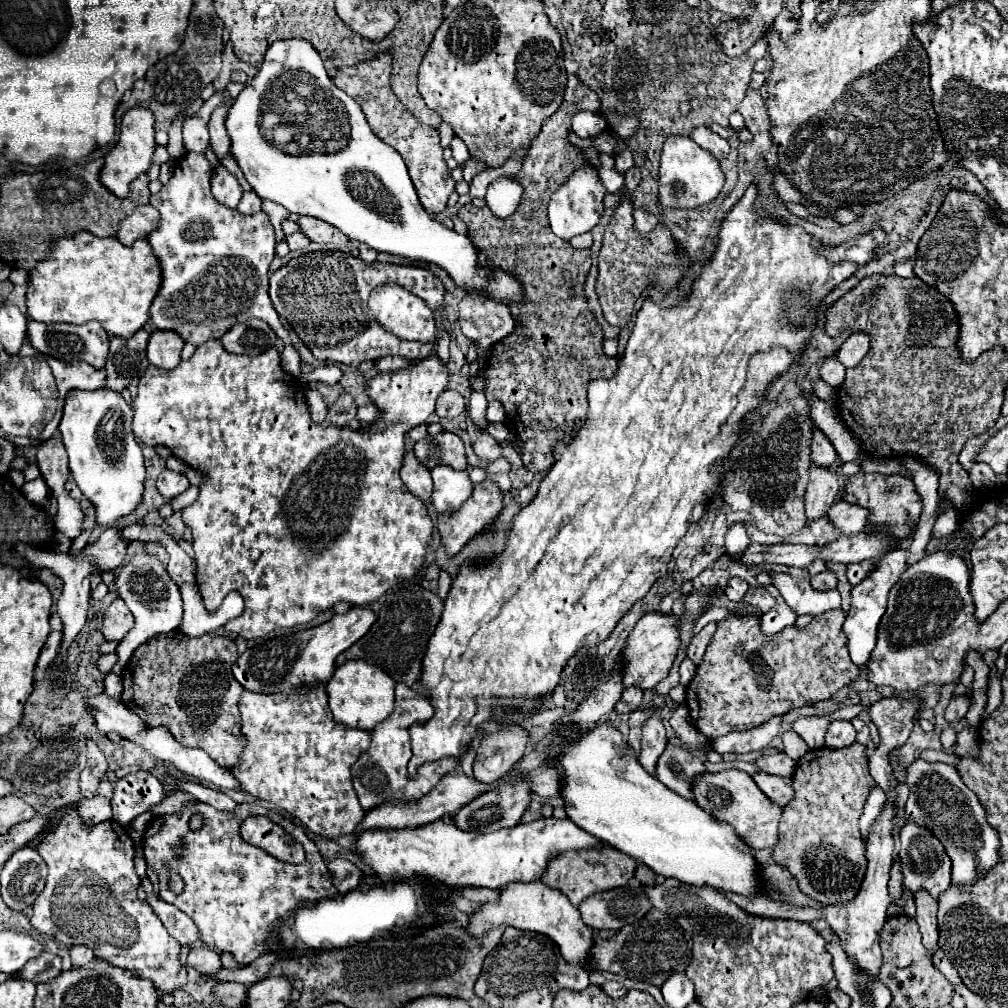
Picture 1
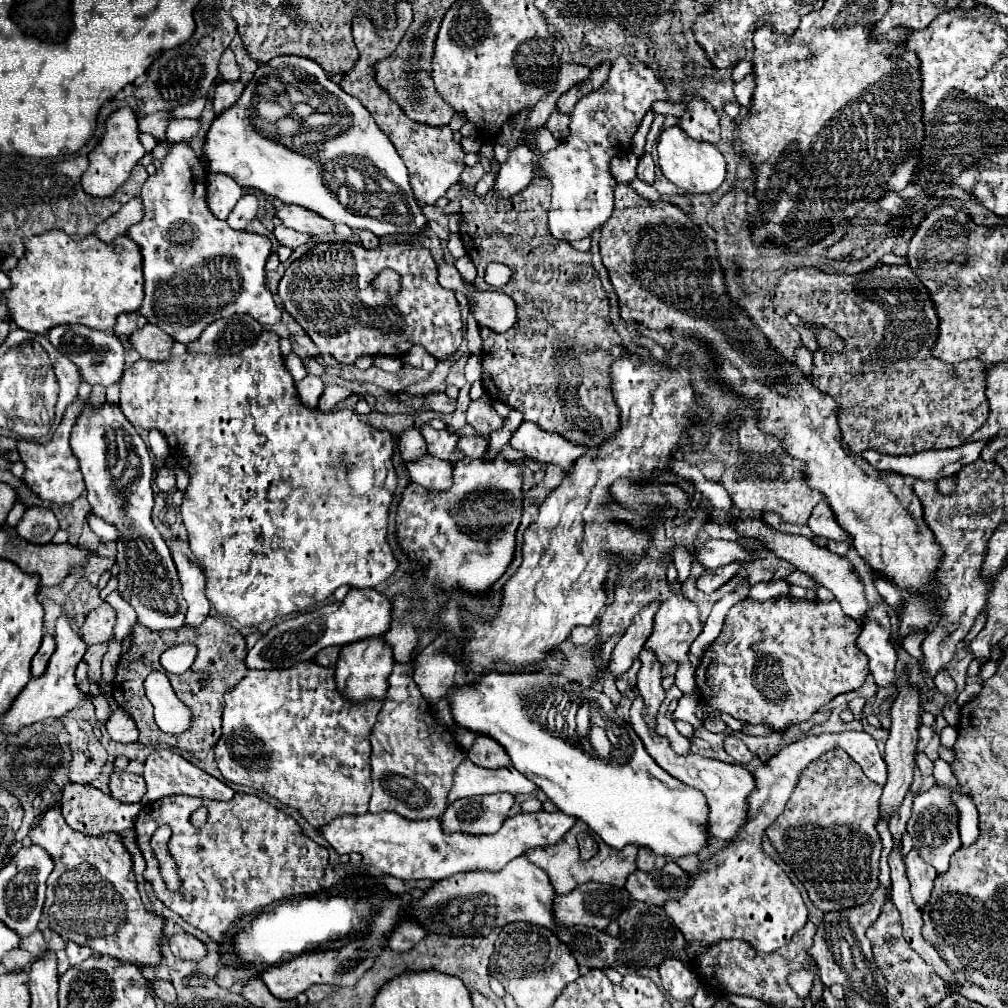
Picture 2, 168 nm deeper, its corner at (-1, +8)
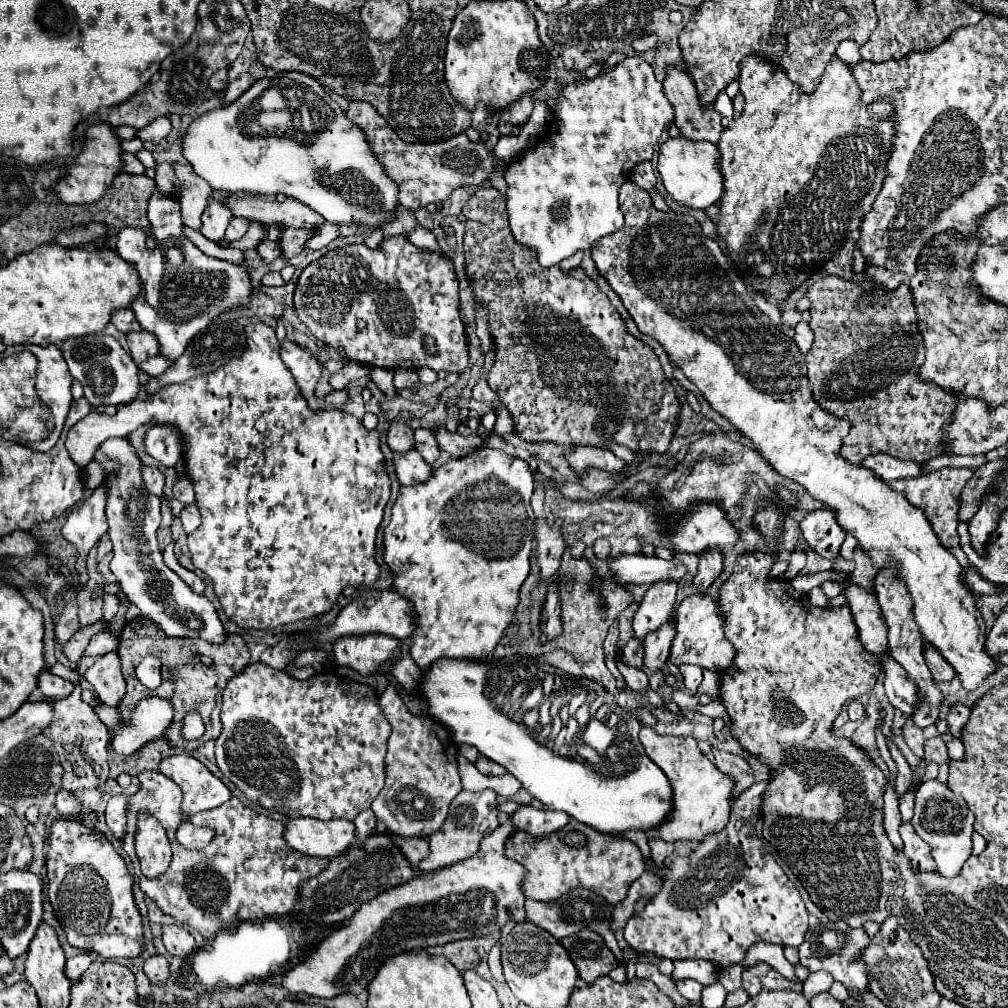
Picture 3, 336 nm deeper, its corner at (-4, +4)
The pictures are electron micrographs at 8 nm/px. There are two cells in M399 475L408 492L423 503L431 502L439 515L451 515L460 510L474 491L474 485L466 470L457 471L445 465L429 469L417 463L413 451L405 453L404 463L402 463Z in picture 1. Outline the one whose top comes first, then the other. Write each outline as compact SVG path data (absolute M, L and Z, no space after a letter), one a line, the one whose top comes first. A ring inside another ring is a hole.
M413 451L405 453L404 463L399 472L400 478L410 494L421 502L431 502L433 480L431 469L417 463Z
M445 465L431 468L433 480L431 504L437 514L454 514L472 496L474 485L468 476L466 470L457 471Z

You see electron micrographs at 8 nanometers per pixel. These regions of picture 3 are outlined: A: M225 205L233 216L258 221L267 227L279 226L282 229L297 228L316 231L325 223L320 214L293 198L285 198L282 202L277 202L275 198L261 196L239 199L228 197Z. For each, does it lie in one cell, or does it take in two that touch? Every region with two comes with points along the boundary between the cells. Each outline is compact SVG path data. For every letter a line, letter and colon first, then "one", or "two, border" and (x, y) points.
A: one

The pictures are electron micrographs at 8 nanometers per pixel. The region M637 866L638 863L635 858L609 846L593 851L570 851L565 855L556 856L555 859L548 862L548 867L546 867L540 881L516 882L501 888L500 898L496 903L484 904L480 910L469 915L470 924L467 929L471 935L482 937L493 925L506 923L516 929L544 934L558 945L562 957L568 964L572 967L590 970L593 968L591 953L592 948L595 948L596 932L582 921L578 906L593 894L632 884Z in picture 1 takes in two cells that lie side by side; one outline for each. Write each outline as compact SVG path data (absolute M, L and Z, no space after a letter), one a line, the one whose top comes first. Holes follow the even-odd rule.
M609 846L593 851L570 851L550 860L540 881L562 892L573 906L578 907L593 894L632 884L637 866L635 858Z
M541 881L516 882L501 888L500 898L496 903L484 904L480 910L469 915L467 929L471 935L482 937L493 925L506 923L513 928L544 934L559 947L562 957L572 967L592 969L591 953L595 948L596 932L589 928L577 906L573 906L567 896Z

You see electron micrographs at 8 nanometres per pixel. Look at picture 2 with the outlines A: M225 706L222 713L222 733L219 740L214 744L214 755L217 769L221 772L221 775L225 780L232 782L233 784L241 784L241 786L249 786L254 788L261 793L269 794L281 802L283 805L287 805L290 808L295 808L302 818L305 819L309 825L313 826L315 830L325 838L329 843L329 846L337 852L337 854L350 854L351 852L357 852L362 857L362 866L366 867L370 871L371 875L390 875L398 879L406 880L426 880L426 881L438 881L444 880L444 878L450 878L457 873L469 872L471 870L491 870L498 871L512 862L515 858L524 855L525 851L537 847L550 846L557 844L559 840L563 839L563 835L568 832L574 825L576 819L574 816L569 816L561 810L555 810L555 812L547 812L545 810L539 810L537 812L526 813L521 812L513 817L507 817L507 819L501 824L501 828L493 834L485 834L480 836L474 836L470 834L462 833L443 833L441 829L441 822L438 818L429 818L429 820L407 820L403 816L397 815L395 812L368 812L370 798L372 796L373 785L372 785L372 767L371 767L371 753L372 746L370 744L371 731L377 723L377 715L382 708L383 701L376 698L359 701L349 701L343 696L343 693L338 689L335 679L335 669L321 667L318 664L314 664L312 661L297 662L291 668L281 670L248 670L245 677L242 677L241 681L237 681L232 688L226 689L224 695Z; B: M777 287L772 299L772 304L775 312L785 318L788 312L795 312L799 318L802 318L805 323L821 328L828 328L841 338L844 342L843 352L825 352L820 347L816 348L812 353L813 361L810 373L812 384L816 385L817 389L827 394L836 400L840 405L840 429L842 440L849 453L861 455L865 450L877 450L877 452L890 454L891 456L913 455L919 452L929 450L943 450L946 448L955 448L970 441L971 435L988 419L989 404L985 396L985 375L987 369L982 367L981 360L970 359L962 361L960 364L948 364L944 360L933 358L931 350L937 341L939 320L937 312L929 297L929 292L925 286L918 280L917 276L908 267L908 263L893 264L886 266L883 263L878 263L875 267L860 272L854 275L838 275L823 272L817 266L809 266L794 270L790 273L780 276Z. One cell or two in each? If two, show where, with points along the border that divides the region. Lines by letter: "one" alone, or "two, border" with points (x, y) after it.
A: two, border (367, 812), (337, 815), (315, 829)
B: one

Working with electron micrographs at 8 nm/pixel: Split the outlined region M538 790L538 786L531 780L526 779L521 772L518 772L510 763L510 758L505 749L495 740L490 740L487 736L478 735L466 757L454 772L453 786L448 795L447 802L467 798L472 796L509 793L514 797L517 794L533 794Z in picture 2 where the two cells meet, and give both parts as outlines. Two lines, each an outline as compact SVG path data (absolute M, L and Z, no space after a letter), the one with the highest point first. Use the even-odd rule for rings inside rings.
M478 735L470 750L466 751L466 757L482 768L497 769L511 765L505 749L497 741L483 735Z
M465 757L455 769L447 802L496 793L509 793L514 797L517 794L531 795L537 790L538 786L521 775L512 764L504 768L488 769L476 766Z

